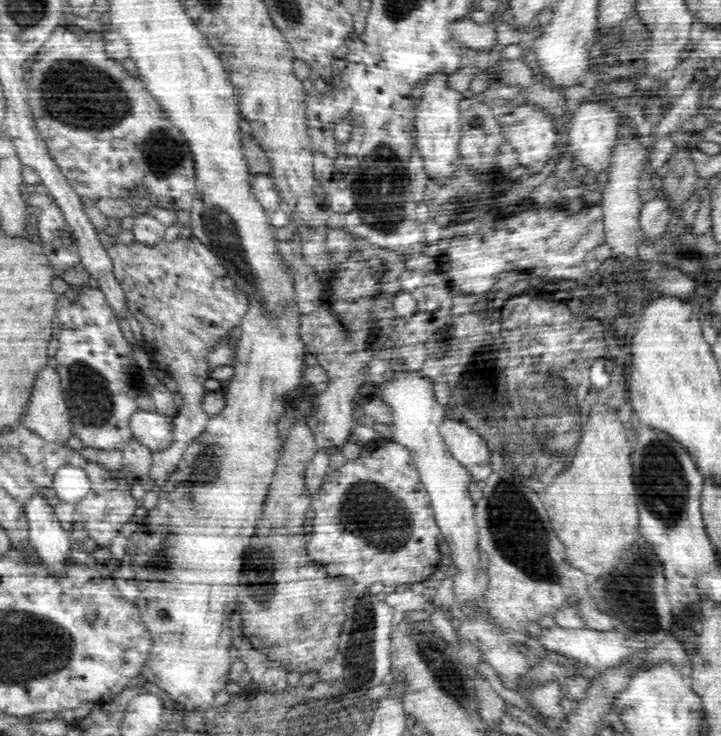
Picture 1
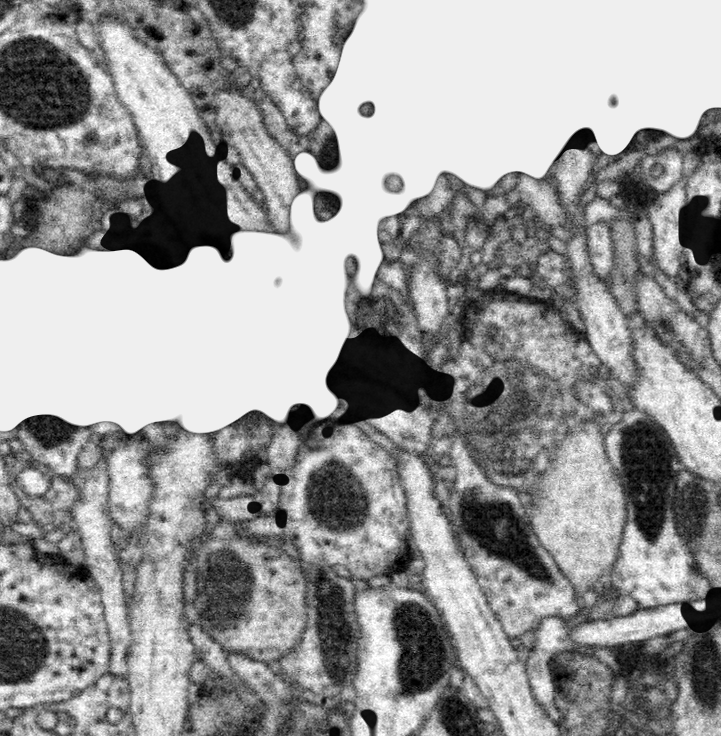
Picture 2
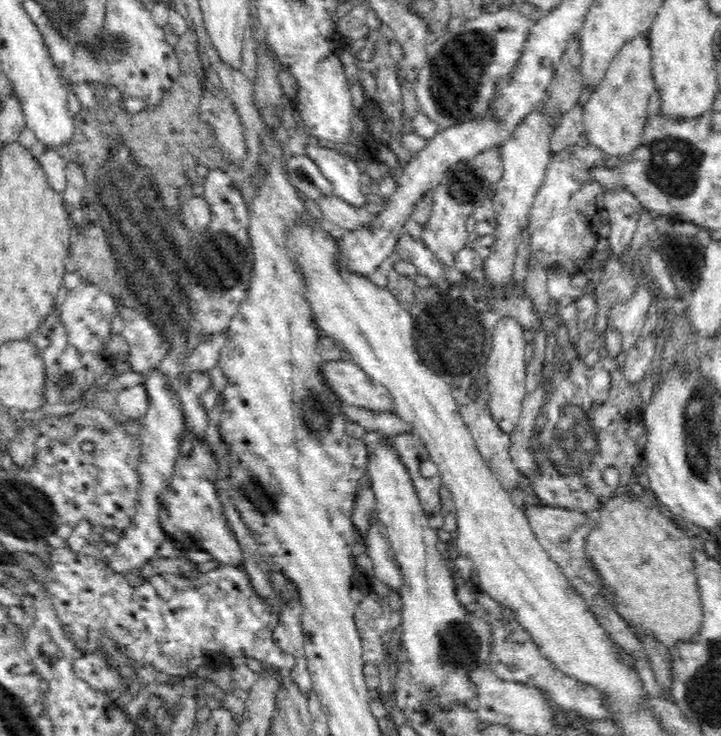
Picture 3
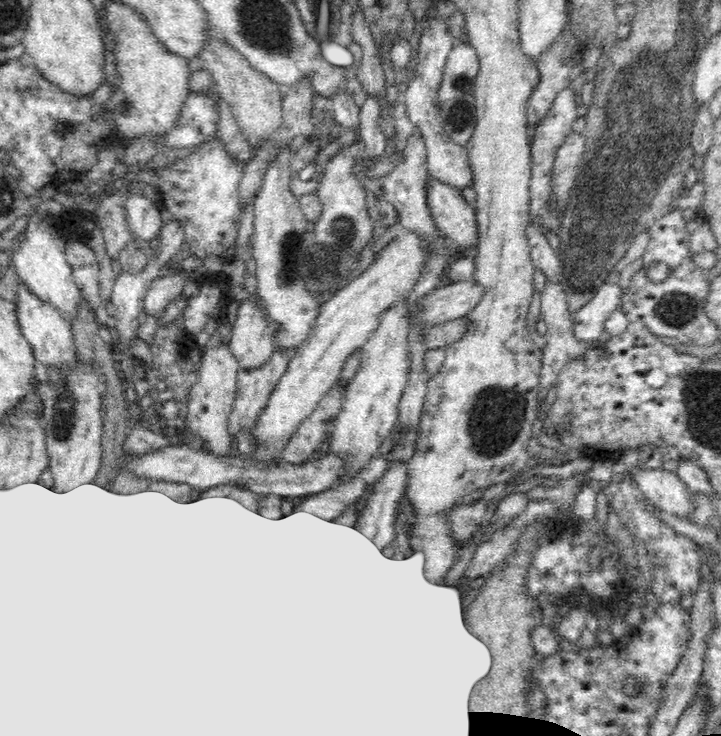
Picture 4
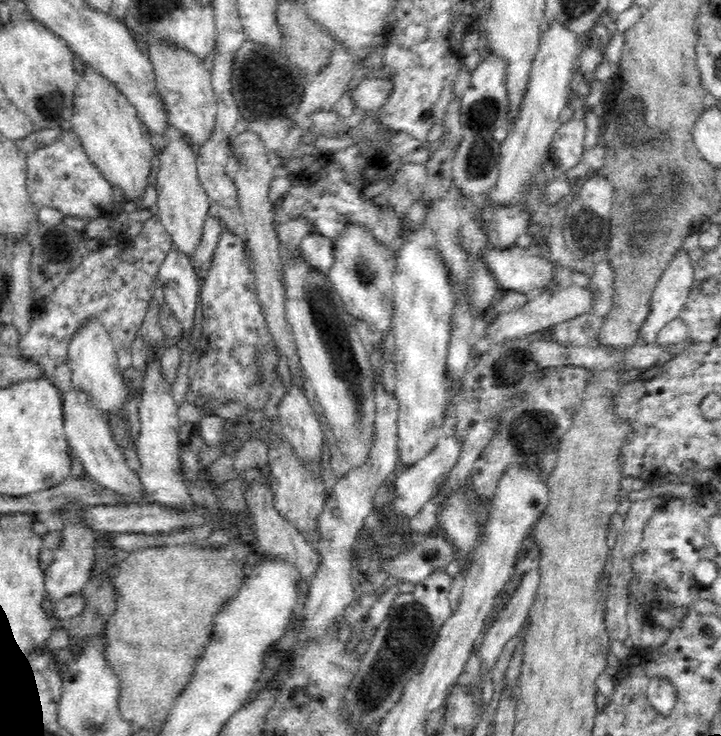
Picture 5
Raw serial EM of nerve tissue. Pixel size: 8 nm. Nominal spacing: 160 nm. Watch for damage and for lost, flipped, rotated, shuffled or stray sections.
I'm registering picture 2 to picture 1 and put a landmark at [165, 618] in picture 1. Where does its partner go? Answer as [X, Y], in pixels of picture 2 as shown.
[135, 605]

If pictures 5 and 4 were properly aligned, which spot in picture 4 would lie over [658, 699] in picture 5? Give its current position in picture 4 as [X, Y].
[623, 690]

